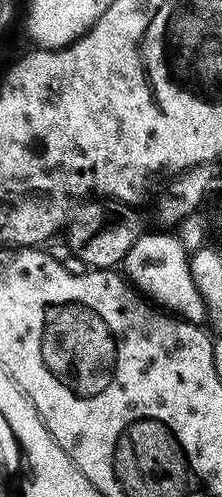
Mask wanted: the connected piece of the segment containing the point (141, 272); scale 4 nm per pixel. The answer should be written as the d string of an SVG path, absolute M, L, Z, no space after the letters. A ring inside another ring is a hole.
M145 231L137 242L126 253L123 260L123 273L131 282L134 289L140 291L152 304L160 307L162 310L168 311L172 316L181 318L182 321L191 321L201 323L206 320L205 305L203 297L199 293L198 287L191 277L189 270L190 254L185 251L185 245L177 237L172 237L172 232L157 231L161 233L150 233Z

